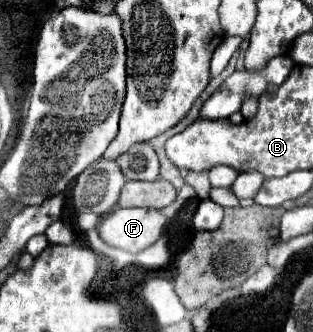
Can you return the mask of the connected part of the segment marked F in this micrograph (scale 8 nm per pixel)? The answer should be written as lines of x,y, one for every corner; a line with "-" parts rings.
116,208
102,218
98,234
110,246
140,252
162,236
166,220
154,208

